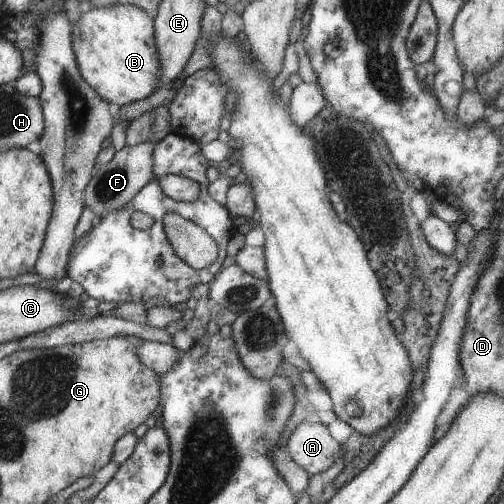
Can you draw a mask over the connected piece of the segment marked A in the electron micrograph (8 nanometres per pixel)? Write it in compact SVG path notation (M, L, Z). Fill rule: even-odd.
M311 422L300 423L289 435L285 447L291 459L311 476L330 468L334 454L342 450L326 425Z

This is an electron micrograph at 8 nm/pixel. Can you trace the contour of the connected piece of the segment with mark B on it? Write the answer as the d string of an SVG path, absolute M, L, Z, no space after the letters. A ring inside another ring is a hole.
M137 6L94 7L82 12L78 22L72 24L71 43L80 74L107 103L113 102L118 106L124 106L131 102L138 102L150 96L159 86L161 58L155 43L154 21L149 14Z

